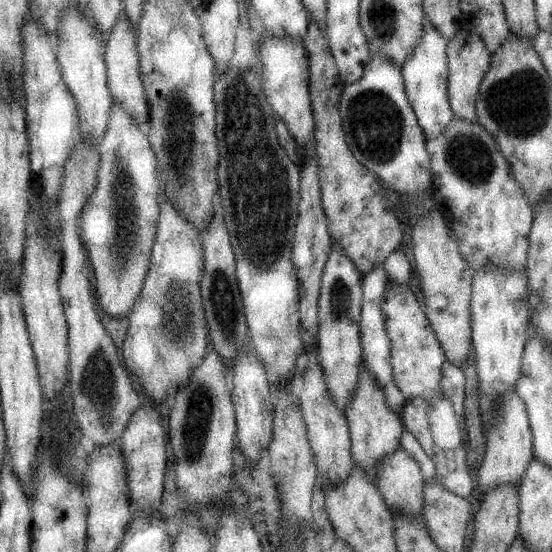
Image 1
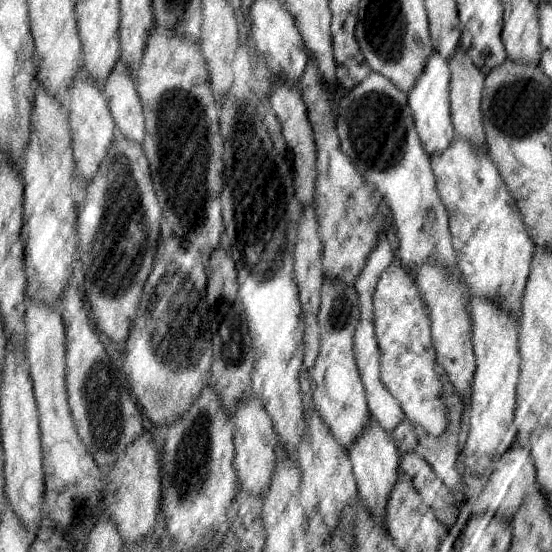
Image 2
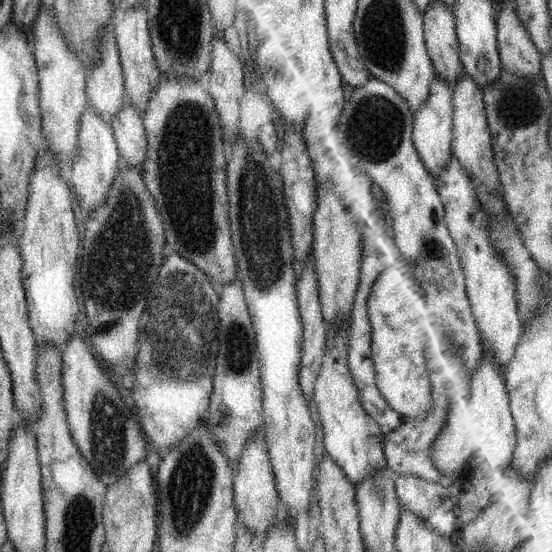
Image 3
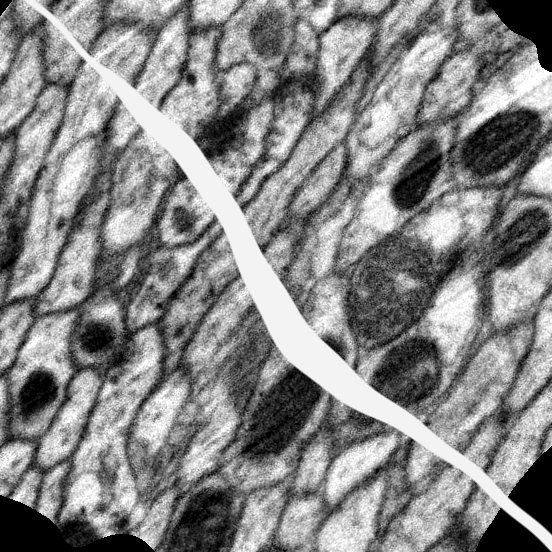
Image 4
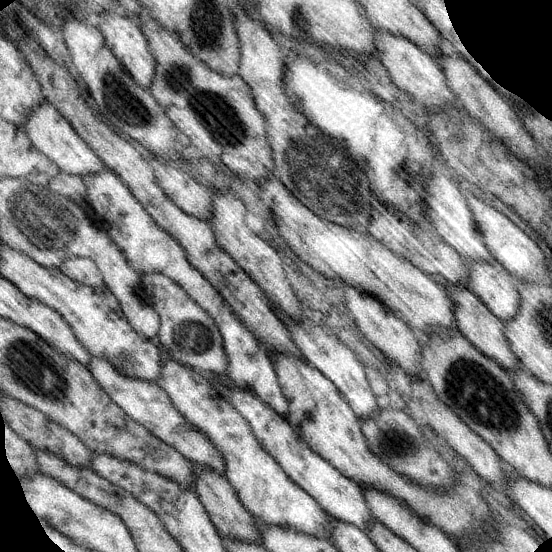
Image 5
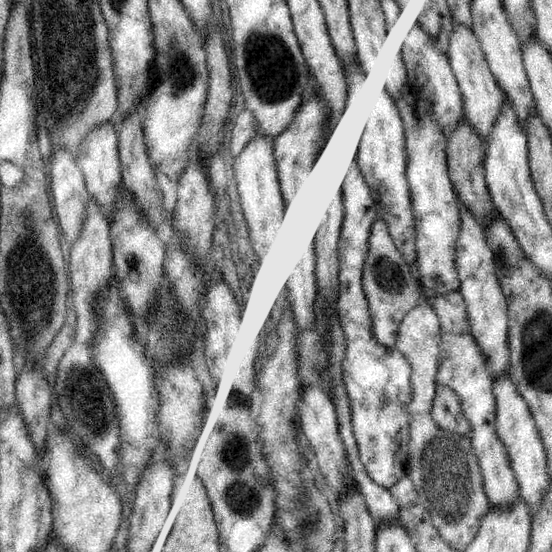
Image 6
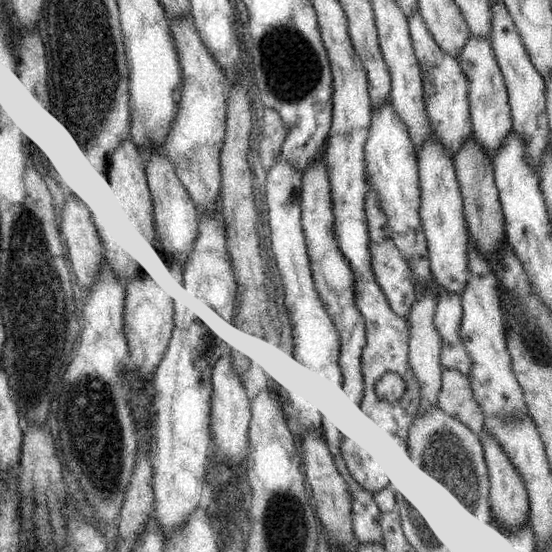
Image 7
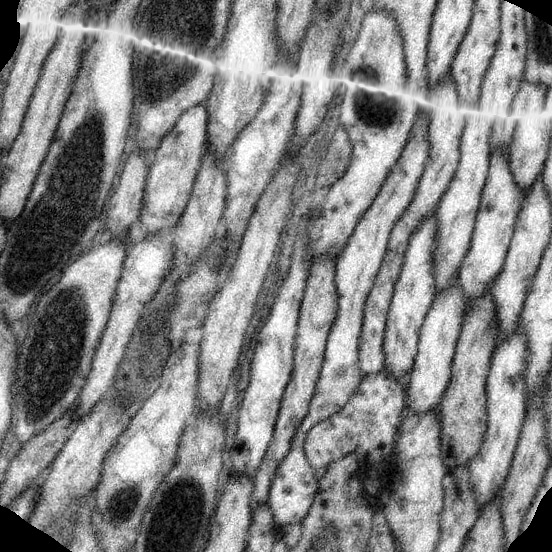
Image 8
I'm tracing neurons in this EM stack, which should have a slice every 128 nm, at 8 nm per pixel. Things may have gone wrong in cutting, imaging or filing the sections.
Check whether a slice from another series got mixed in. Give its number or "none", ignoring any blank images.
none

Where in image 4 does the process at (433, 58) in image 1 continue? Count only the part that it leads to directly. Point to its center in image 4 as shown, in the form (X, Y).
(72, 285)

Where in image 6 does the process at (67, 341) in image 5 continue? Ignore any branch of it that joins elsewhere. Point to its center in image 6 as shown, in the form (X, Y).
(513, 425)

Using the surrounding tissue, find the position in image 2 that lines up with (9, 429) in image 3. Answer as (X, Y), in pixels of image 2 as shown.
(6, 424)

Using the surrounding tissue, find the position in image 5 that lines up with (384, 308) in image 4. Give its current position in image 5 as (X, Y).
(343, 192)

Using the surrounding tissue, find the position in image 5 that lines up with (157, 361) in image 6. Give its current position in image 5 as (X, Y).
(313, 139)

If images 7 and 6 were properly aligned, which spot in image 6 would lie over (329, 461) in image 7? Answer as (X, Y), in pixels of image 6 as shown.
(350, 462)

